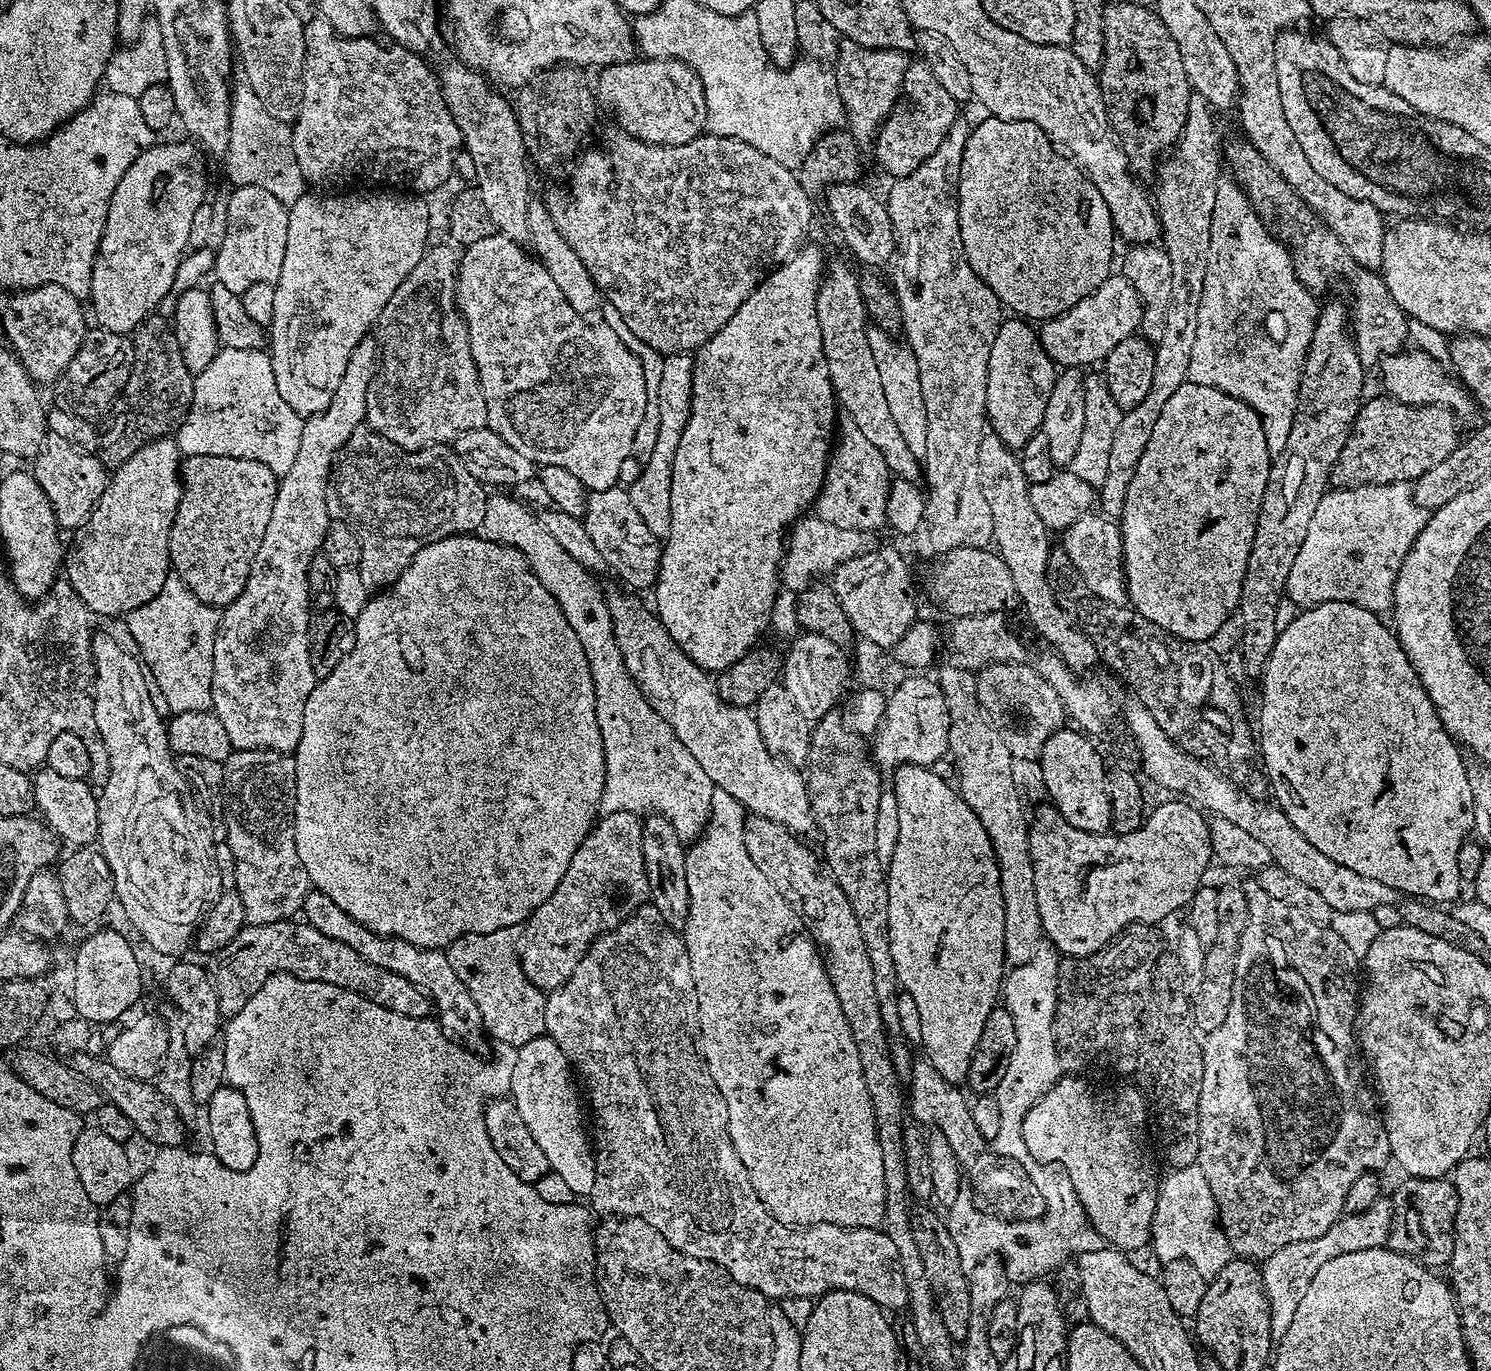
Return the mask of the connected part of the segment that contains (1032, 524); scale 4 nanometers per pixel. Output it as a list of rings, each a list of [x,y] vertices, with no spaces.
[[[986,434],[978,446],[978,483],[990,514],[994,518],[992,544],[995,551],[1006,562],[1010,578],[1014,582],[1016,600],[1024,607],[1030,623],[1048,644],[1053,644],[1055,655],[1059,656],[1073,672],[1084,674],[1087,668],[1100,664],[1100,655],[1094,646],[1066,613],[1058,606],[1046,578],[1048,557],[1053,555],[1054,547],[1048,539],[1048,527],[1038,518],[1034,505],[1030,502],[1028,479],[1022,474],[1020,457],[1013,449],[1007,448],[998,437]]]

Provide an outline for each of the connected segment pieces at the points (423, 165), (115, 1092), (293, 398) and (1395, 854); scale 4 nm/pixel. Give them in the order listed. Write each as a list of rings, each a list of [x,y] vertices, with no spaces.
[[[319,19],[308,20],[304,25],[304,42],[302,45],[302,61],[300,70],[300,89],[302,98],[296,111],[296,119],[292,121],[292,149],[298,170],[302,170],[305,185],[316,190],[332,190],[335,184],[352,184],[355,180],[365,180],[368,186],[387,186],[392,190],[403,190],[408,194],[428,194],[435,188],[440,188],[454,173],[454,165],[458,153],[462,148],[460,133],[456,127],[456,119],[453,118],[448,105],[444,103],[444,93],[435,71],[432,72],[424,65],[423,55],[410,51],[409,48],[389,46],[387,43],[379,44],[372,40],[371,35],[366,36],[337,36],[332,27]]]
[[[87,1050],[72,1055],[70,1058],[72,1069],[82,1074],[82,1078],[89,1080],[107,1103],[118,1106],[118,1110],[122,1110],[122,1114],[130,1118],[133,1133],[137,1137],[141,1136],[142,1139],[149,1140],[152,1144],[160,1144],[156,1146],[164,1150],[179,1149],[183,1145],[180,1143],[184,1140],[185,1117],[178,1114],[178,1110],[169,1100],[162,1098],[155,1083],[130,1078],[122,1074],[122,1070],[115,1068],[108,1059],[100,1057],[99,1060],[91,1054],[92,1052]]]
[[[368,190],[365,196],[312,195],[316,196],[300,196],[288,208],[286,255],[282,258],[282,274],[274,281],[274,318],[270,325],[270,355],[278,394],[302,418],[330,406],[330,398],[334,398],[334,390],[342,382],[354,346],[369,335],[394,290],[418,266],[430,244],[428,204],[424,201],[427,199],[389,194],[384,190]]]
[[[1322,602],[1297,611],[1290,626],[1277,631],[1274,650],[1268,655],[1268,661],[1262,669],[1264,693],[1260,696],[1258,752],[1262,757],[1262,767],[1268,773],[1271,795],[1276,795],[1275,803],[1284,811],[1286,818],[1290,818],[1302,838],[1310,842],[1310,846],[1322,850],[1326,858],[1334,858],[1334,862],[1362,874],[1362,878],[1384,882],[1398,894],[1408,898],[1423,898],[1437,906],[1448,906],[1461,899],[1458,846],[1469,839],[1474,826],[1474,798],[1470,798],[1470,778],[1466,778],[1466,756],[1446,726],[1442,726],[1442,718],[1438,718],[1438,710],[1434,702],[1430,702],[1395,631],[1380,620],[1383,619],[1377,613],[1350,602]]]

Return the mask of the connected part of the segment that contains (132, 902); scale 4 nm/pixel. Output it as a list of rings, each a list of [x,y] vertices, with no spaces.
[[[96,630],[92,633],[92,661],[96,667],[96,679],[92,689],[94,722],[96,723],[98,734],[102,738],[102,742],[106,746],[106,754],[110,758],[110,774],[106,778],[106,782],[99,789],[96,802],[98,806],[98,826],[100,827],[98,847],[110,866],[112,877],[114,878],[114,886],[116,887],[116,900],[118,904],[124,907],[124,912],[128,915],[129,922],[144,935],[145,942],[154,951],[161,952],[164,956],[176,956],[179,952],[187,950],[188,943],[191,940],[193,943],[204,917],[216,905],[221,892],[224,891],[226,881],[222,875],[221,865],[219,863],[216,865],[216,860],[212,857],[212,848],[208,845],[208,840],[204,837],[203,830],[188,817],[188,812],[184,809],[184,791],[187,793],[190,785],[178,770],[176,756],[172,751],[172,747],[168,745],[168,730],[165,717],[160,716],[158,710],[154,710],[154,702],[150,702],[150,690],[148,689],[150,680],[146,675],[145,669],[142,667],[141,661],[118,646],[118,642],[114,642],[114,639],[105,630]]]

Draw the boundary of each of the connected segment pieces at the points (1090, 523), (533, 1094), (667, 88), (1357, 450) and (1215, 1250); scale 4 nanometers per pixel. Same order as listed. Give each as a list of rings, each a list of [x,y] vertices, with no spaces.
[[[1089,514],[1078,518],[1074,526],[1064,529],[1062,539],[1062,551],[1068,555],[1088,589],[1102,598],[1102,602],[1123,605],[1128,598],[1128,587],[1124,581],[1124,551],[1119,527],[1103,515]]]
[[[546,1034],[515,1049],[515,1054],[510,1099],[518,1114],[522,1114],[522,1122],[526,1122],[530,1134],[534,1134],[534,1142],[538,1142],[542,1154],[546,1154],[550,1171],[559,1174],[570,1185],[573,1197],[591,1197],[596,1177],[596,1153],[589,1129],[588,1132],[584,1129],[586,1112],[580,1109],[582,1092],[574,1079],[572,1065],[566,1054],[562,1054],[558,1042]]]
[[[633,58],[627,64],[610,64],[599,69],[600,76],[594,80],[594,95],[599,107],[604,108],[617,120],[619,131],[643,144],[663,144],[665,148],[673,148],[679,144],[698,138],[705,131],[710,117],[706,110],[706,94],[696,71],[680,60],[649,60]]]
[[[1379,394],[1373,400],[1365,399],[1360,406],[1360,413],[1352,424],[1350,434],[1346,438],[1346,446],[1338,454],[1338,462],[1334,462],[1334,470],[1330,481],[1333,489],[1358,488],[1367,484],[1406,484],[1422,478],[1426,470],[1434,470],[1442,458],[1446,458],[1462,439],[1460,428],[1456,425],[1457,413],[1451,408],[1443,408],[1440,404],[1403,404],[1387,394]]]
[[[1199,1163],[1172,1168],[1169,1173],[1158,1188],[1150,1248],[1156,1251],[1161,1265],[1185,1260],[1198,1274],[1209,1278],[1217,1276],[1234,1258],[1234,1253],[1220,1226],[1220,1212],[1214,1194],[1210,1194],[1210,1182],[1206,1182],[1206,1174],[1202,1174]]]

